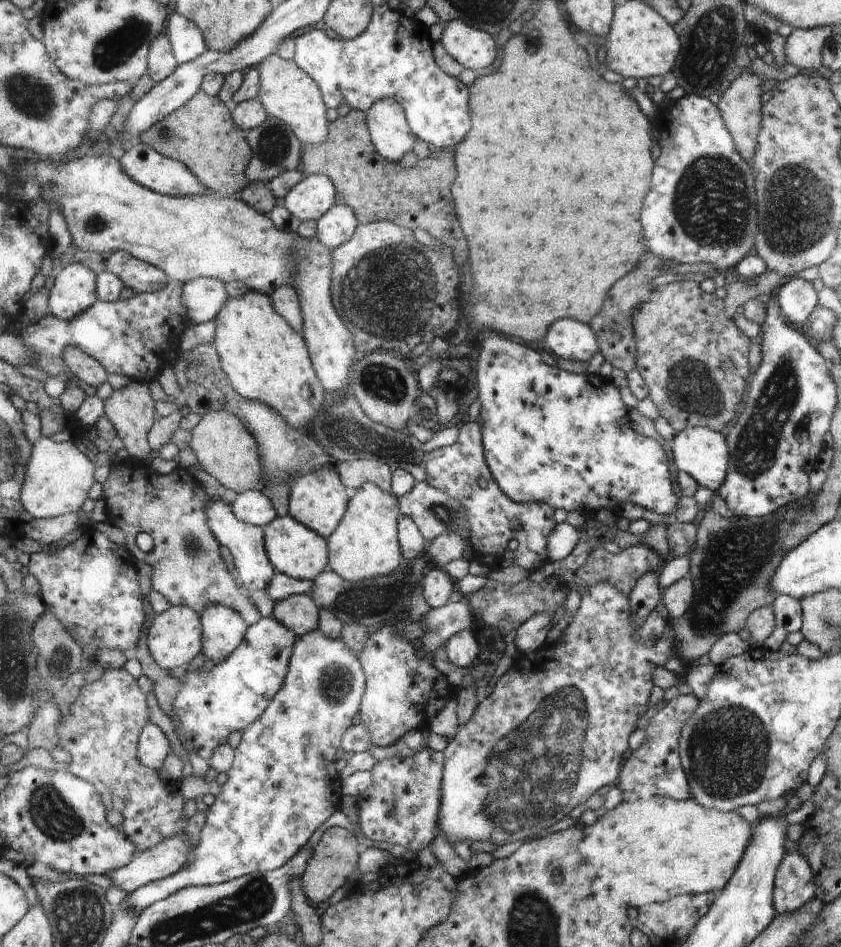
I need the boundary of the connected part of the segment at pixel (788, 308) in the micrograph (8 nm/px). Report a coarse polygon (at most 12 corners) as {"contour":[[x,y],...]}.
{"contour":[[792,277],[777,295],[782,314],[797,325],[818,305],[812,283]]}

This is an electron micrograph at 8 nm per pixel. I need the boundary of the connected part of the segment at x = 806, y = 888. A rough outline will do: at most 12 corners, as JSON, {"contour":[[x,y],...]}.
{"contour":[[796,845],[774,885],[778,915],[814,898],[814,873]]}

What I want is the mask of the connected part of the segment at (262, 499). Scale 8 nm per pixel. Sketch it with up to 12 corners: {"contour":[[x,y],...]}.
{"contour":[[260,491],[240,492],[233,506],[242,522],[262,529],[277,517]]}

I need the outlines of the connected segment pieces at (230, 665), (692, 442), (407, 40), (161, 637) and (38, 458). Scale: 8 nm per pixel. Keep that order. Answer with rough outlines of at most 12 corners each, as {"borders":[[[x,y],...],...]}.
{"borders":[[[275,616],[187,670],[179,740],[211,760],[284,684],[298,638]],[[720,431],[677,432],[670,445],[679,472],[717,493],[729,452]],[[391,2],[366,32],[294,39],[328,108],[404,106],[436,148],[471,127],[468,88]],[[171,606],[155,618],[150,649],[164,670],[204,654],[199,611]],[[75,442],[34,445],[22,502],[36,518],[80,513],[96,484]]]}

